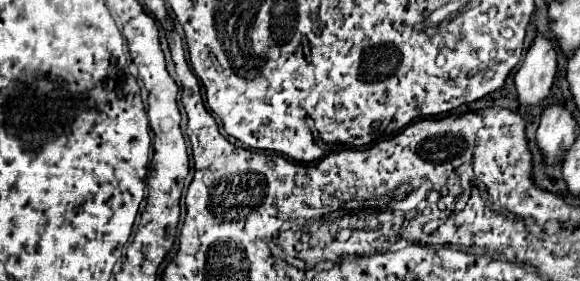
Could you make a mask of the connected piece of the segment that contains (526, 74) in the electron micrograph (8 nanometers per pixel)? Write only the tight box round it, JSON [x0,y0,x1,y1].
[514,33,558,105]

